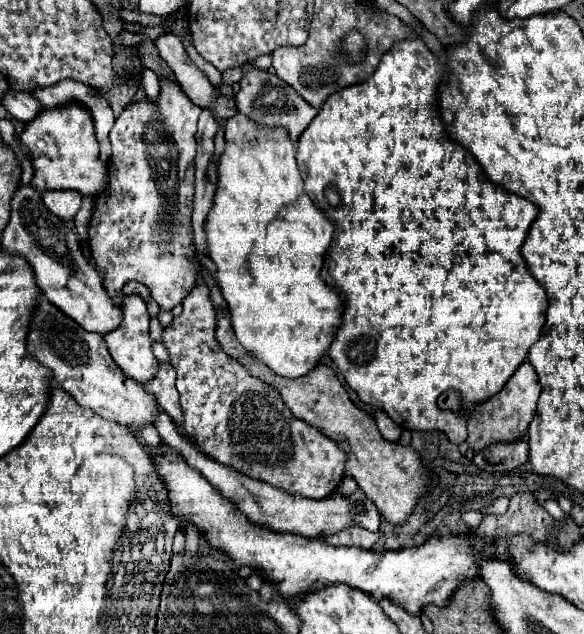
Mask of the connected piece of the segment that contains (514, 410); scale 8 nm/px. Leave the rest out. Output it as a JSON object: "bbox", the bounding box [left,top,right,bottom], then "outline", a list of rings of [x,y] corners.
{"bbox":[468,362,540,452],"outline":[[[522,362],[520,368],[514,372],[512,380],[506,382],[506,386],[490,400],[486,400],[484,404],[476,406],[470,422],[468,422],[468,446],[476,452],[480,448],[486,448],[494,442],[506,442],[506,440],[518,440],[524,438],[528,432],[528,424],[532,420],[534,408],[536,408],[536,400],[540,396],[540,382],[538,382],[538,374],[532,368],[532,364]]]}

